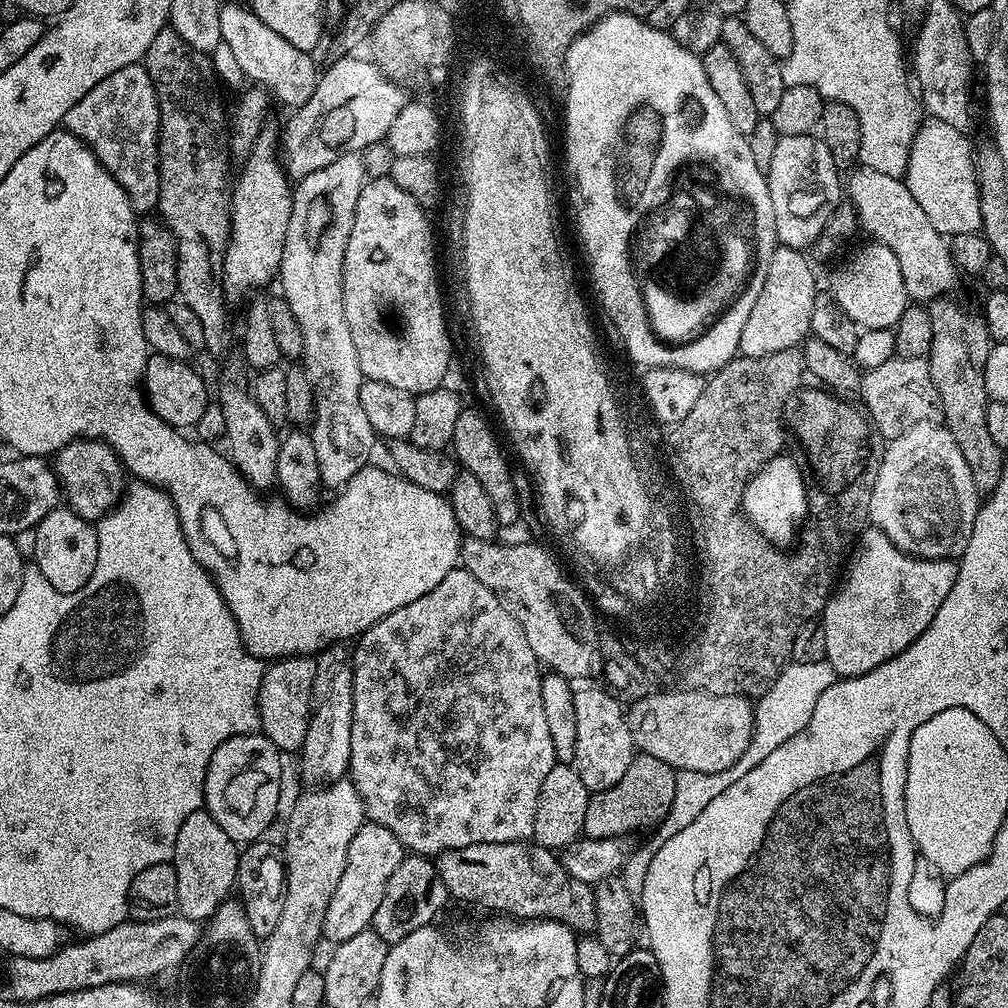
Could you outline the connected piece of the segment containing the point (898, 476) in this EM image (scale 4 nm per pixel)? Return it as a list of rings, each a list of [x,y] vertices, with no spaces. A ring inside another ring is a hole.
[[[927,420],[918,426],[910,426],[910,430],[898,434],[898,438],[887,441],[884,457],[878,467],[878,476],[874,481],[873,494],[870,497],[868,518],[875,527],[882,530],[882,534],[886,534],[886,538],[890,538],[890,542],[894,542],[894,546],[898,546],[898,550],[902,550],[908,556],[919,556],[922,560],[956,560],[966,550],[966,546],[970,546],[970,538],[974,534],[974,518],[981,503],[982,493],[974,486],[974,474],[970,474],[970,466],[966,466],[966,458],[962,458],[958,442],[954,442],[950,430],[944,427],[943,423]]]

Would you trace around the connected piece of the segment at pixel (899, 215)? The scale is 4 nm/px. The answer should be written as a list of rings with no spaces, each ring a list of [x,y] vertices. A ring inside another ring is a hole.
[[[857,167],[846,180],[846,196],[853,208],[861,229],[869,232],[877,244],[894,250],[898,270],[912,302],[931,302],[951,293],[956,284],[958,269],[952,260],[949,241],[930,224],[926,213],[910,194],[905,181],[898,176],[878,174],[878,170]]]

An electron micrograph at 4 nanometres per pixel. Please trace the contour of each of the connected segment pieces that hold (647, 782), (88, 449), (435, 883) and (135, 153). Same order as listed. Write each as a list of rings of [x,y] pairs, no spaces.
[[[643,754],[633,755],[630,766],[626,766],[626,774],[622,774],[622,779],[617,784],[610,786],[604,792],[593,792],[589,795],[583,835],[590,840],[602,840],[611,836],[628,838],[631,837],[631,832],[640,832],[643,828],[655,829],[656,825],[663,820],[664,815],[670,810],[670,802],[674,802],[676,774],[677,769],[662,762],[662,758]]]
[[[71,440],[55,453],[54,467],[67,507],[86,521],[98,522],[107,516],[125,493],[125,469],[116,451],[105,440]]]
[[[419,854],[405,855],[404,860],[390,874],[390,882],[386,882],[386,894],[382,894],[382,902],[378,902],[378,910],[374,910],[374,918],[370,925],[371,931],[378,934],[390,946],[406,938],[406,934],[414,934],[414,930],[426,927],[427,924],[433,923],[437,918],[436,915],[444,908],[444,903],[449,903],[450,897],[446,886],[442,884],[442,878],[438,874],[435,863],[427,856]]]
[[[143,63],[131,64],[130,66],[122,66],[122,70],[114,70],[114,74],[110,74],[106,78],[102,78],[102,82],[98,82],[98,86],[94,86],[94,90],[90,90],[90,94],[86,94],[82,98],[78,98],[78,102],[74,102],[74,106],[70,106],[70,110],[64,115],[63,127],[69,132],[73,132],[87,146],[90,151],[98,158],[98,162],[102,162],[104,169],[113,176],[118,182],[118,186],[122,186],[122,190],[126,190],[126,198],[130,198],[132,208],[138,214],[148,214],[148,212],[157,207],[160,203],[160,100],[156,97],[156,87],[150,78],[147,68]]]

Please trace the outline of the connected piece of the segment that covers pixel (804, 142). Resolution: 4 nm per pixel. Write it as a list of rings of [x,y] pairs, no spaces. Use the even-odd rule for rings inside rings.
[[[819,135],[781,136],[766,174],[774,202],[776,238],[785,248],[804,250],[815,245],[828,220],[842,203],[842,172]],[[841,176],[841,180],[840,180]],[[841,196],[841,197],[840,197]]]

